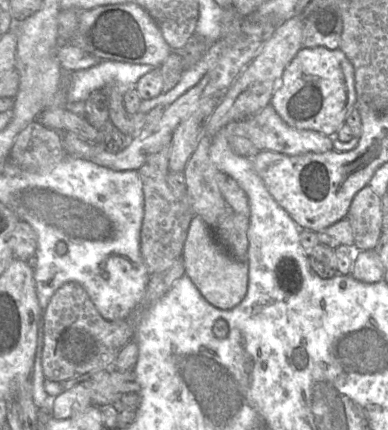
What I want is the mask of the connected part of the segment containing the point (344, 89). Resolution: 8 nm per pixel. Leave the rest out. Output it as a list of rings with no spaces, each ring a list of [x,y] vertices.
[[[324,46],[302,47],[283,72],[281,85],[274,92],[270,104],[279,116],[290,126],[310,129],[335,136],[353,108],[357,105],[354,67],[341,49]]]

